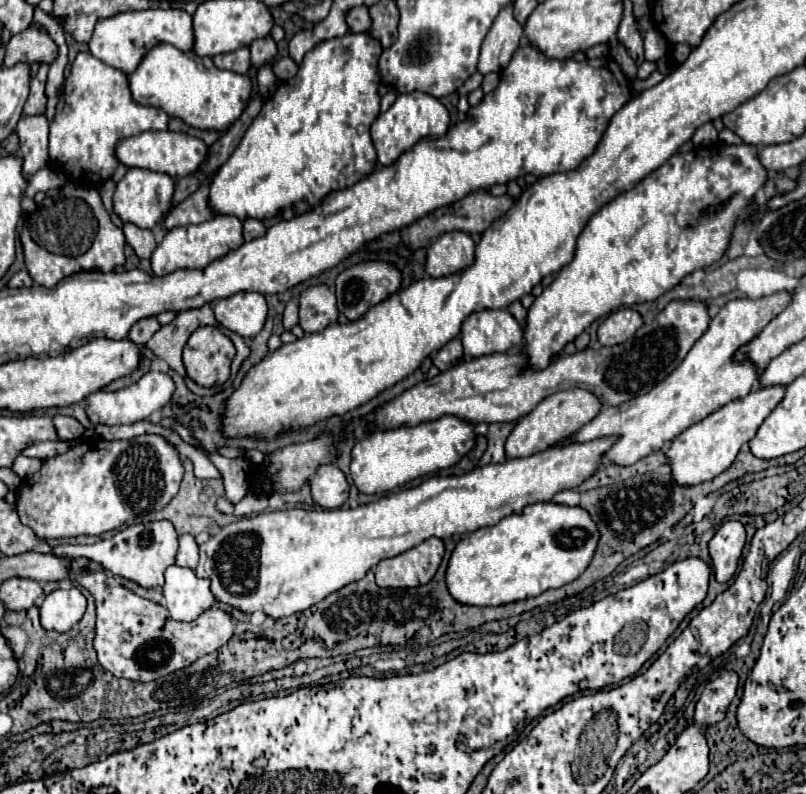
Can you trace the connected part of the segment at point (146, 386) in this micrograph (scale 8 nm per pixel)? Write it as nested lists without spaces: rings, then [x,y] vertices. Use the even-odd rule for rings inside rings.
[[[147,371],[137,383],[133,383],[133,385],[121,389],[121,391],[113,391],[113,393],[97,391],[97,393],[91,393],[87,397],[87,401],[89,401],[87,415],[89,415],[89,421],[93,425],[97,425],[97,423],[105,423],[105,425],[131,425],[131,423],[143,421],[151,413],[163,409],[169,403],[173,391],[175,391],[173,379],[167,373]]]

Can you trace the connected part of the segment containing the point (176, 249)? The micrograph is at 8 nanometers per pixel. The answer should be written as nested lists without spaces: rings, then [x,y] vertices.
[[[215,215],[211,221],[199,225],[177,227],[165,233],[163,241],[151,255],[155,275],[169,275],[177,269],[205,269],[209,263],[225,257],[243,245],[243,223],[231,215]]]

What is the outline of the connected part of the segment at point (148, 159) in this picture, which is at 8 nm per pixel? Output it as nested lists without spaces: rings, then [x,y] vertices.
[[[147,131],[139,133],[135,137],[123,139],[117,145],[117,159],[127,167],[143,167],[159,173],[167,173],[171,177],[185,177],[199,169],[199,165],[207,157],[207,145],[203,139],[187,135],[187,133],[175,133],[175,131]]]

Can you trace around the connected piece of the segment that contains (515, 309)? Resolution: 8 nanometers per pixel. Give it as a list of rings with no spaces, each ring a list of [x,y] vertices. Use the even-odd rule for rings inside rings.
[[[513,301],[513,303],[507,307],[507,311],[519,321],[521,327],[525,327],[525,321],[527,321],[527,309],[521,305],[521,301]]]

